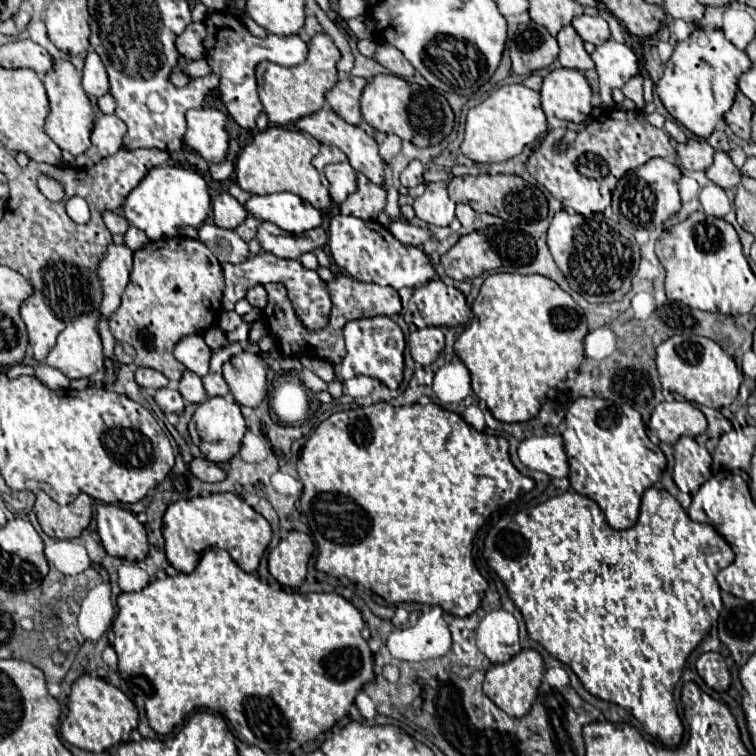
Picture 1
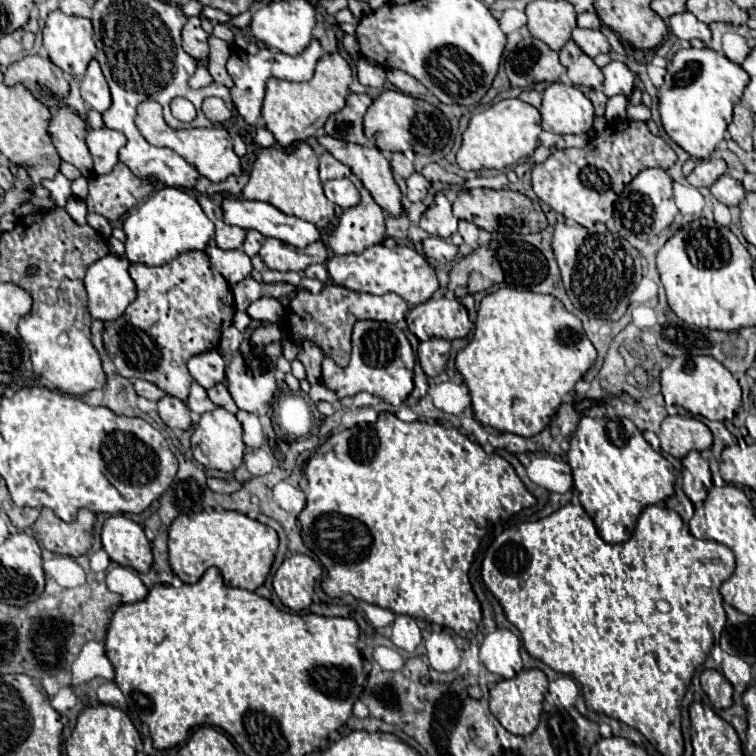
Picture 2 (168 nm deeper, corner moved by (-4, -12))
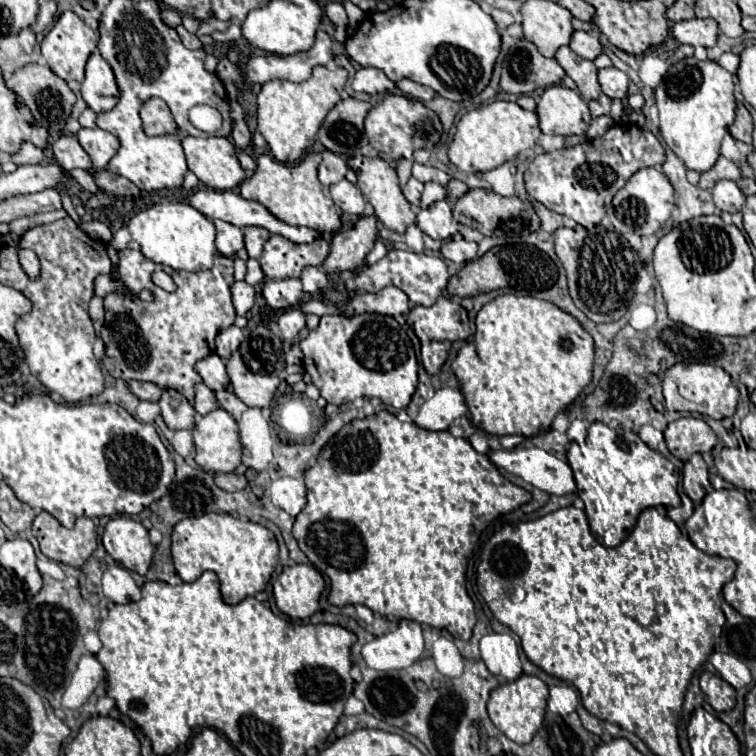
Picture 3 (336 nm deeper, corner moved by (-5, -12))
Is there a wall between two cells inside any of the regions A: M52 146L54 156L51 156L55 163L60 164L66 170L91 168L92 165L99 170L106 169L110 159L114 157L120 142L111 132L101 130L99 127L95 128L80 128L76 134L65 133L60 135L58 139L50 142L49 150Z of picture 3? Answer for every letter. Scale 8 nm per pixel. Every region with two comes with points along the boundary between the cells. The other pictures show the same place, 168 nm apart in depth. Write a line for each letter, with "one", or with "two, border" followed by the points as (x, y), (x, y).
A: two, border (75, 134), (79, 145), (91, 159), (92, 164)

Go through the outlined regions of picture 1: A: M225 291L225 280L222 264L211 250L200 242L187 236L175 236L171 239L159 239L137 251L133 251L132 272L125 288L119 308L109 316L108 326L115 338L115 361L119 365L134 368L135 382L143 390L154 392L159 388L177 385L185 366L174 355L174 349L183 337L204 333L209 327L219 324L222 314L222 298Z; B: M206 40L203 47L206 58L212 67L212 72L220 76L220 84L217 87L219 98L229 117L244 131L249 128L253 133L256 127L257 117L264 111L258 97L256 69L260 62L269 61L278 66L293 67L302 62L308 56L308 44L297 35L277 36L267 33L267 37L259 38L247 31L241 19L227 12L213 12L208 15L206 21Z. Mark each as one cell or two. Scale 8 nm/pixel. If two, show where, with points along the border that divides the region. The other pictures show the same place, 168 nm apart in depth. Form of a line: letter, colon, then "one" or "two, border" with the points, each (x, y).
A: two, border (134, 368), (136, 366), (152, 367), (160, 371), (170, 383)
B: one

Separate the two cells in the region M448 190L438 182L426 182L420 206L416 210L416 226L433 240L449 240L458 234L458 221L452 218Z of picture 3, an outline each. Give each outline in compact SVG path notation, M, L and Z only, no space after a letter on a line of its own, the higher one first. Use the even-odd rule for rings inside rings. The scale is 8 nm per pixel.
M426 182L421 196L421 202L418 209L428 208L434 202L448 199L448 190L444 188L443 184L438 182Z
M440 200L434 202L428 208L416 210L416 226L433 240L449 240L458 234L458 221L452 218L452 210L448 204L448 200Z

